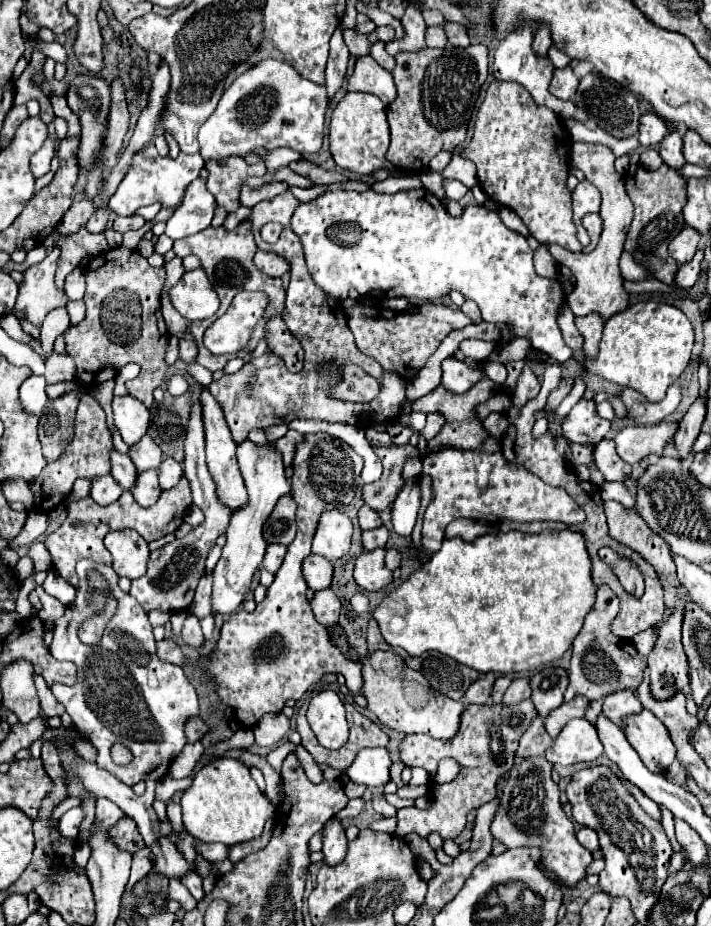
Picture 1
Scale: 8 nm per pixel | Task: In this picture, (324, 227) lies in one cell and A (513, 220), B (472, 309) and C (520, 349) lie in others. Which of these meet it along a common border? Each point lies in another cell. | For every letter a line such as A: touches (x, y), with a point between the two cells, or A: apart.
A: touches (509, 227)
B: touches (477, 306)
C: touches (525, 336)

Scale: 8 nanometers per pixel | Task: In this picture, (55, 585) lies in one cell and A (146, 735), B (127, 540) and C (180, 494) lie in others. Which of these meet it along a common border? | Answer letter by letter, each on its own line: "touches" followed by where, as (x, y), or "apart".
A: touches (74, 596)
B: apart
C: touches (62, 578)

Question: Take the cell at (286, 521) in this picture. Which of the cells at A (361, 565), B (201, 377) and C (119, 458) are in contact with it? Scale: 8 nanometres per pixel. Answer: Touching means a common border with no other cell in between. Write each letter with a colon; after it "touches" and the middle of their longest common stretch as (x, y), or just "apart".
A: apart
B: apart
C: apart

